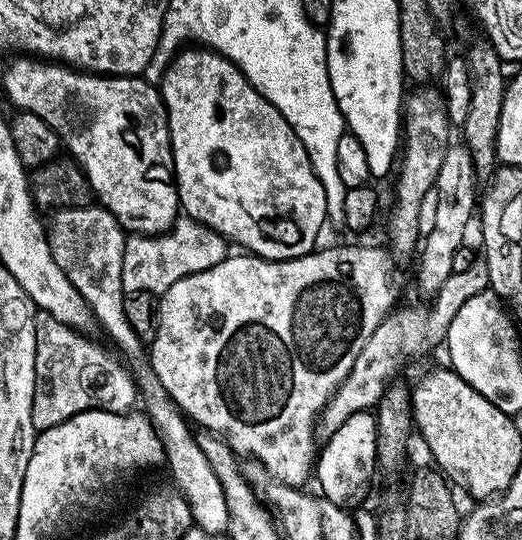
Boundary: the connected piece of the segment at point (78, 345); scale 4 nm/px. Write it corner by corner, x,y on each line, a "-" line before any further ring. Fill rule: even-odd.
46,313
36,314
37,365
33,389
33,425
36,432
49,429
82,411
129,411
137,403
137,383
102,347
82,331

